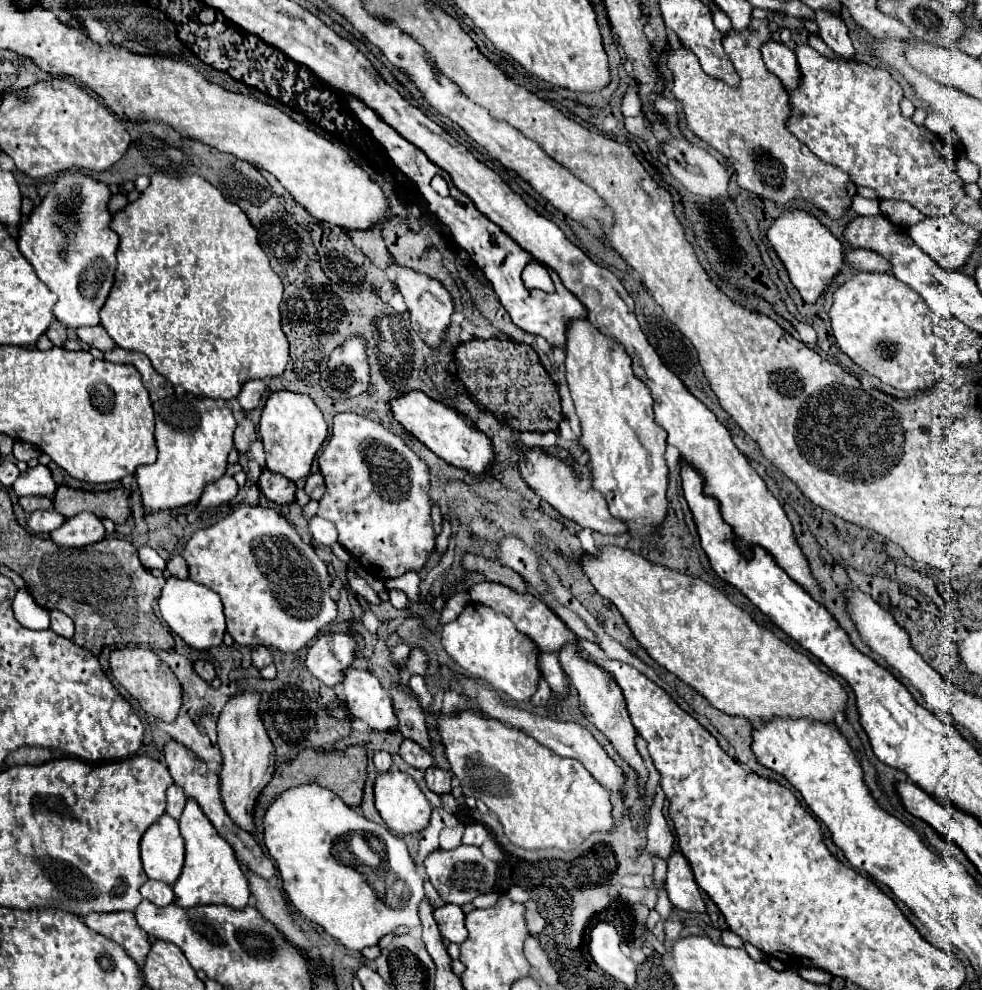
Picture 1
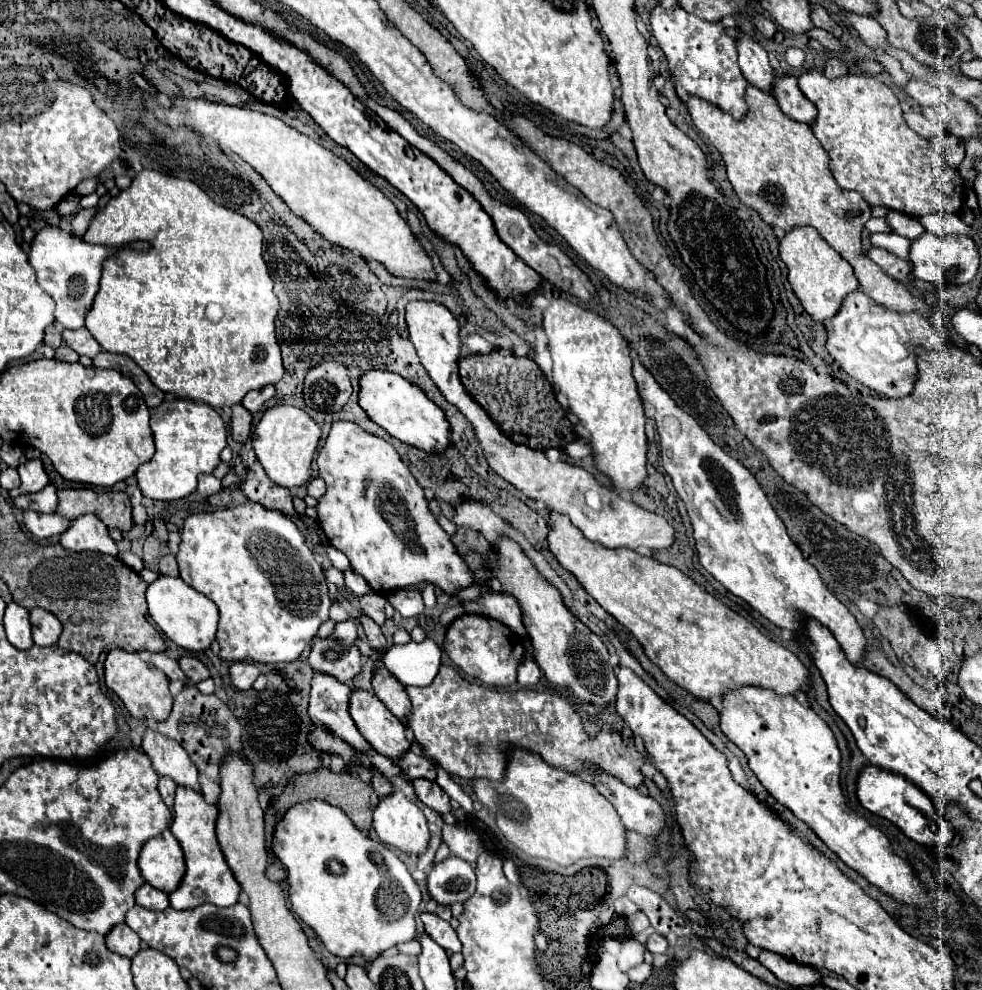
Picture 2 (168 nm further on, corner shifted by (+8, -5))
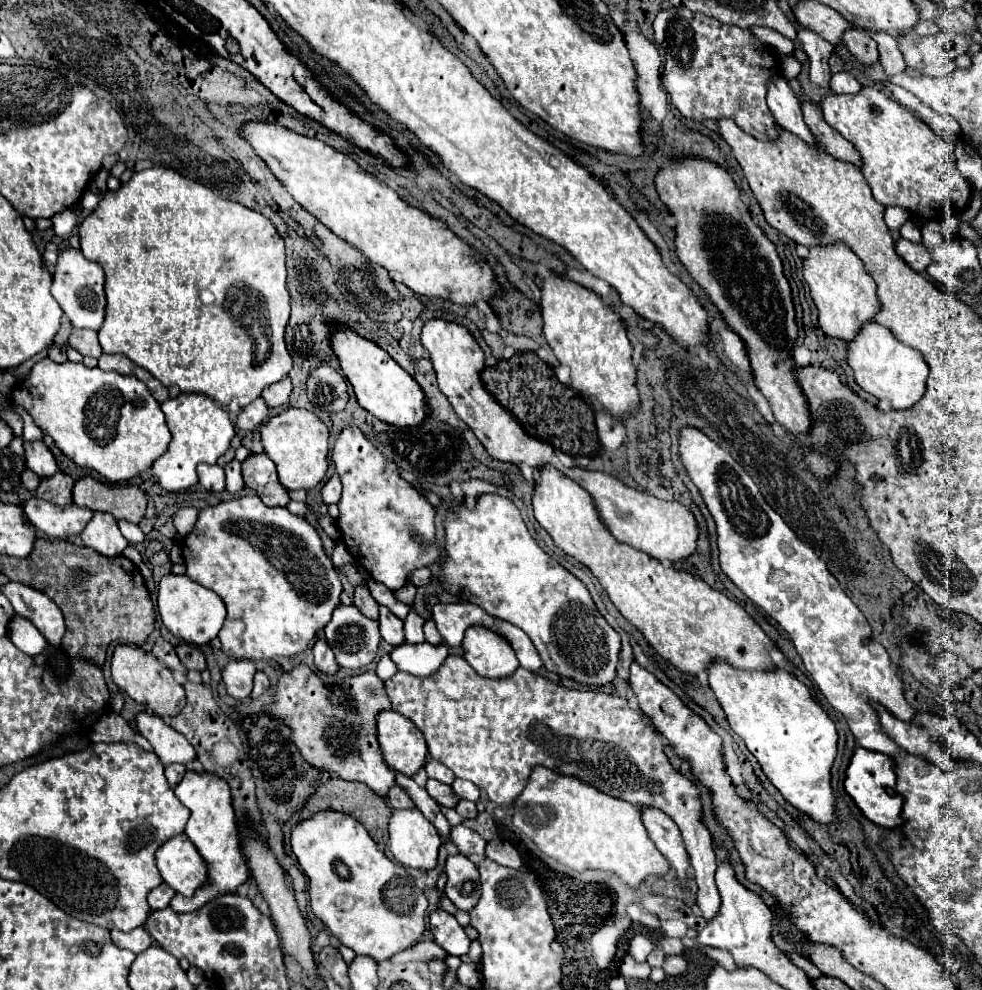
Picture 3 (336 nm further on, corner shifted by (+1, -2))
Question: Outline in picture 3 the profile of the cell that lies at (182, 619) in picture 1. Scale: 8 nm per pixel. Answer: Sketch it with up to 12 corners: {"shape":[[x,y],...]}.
{"shape":[[189,576],[157,586],[163,624],[187,644],[209,644],[223,600]]}

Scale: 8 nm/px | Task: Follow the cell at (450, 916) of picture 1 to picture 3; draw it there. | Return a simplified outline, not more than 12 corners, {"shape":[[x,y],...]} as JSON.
{"shape":[[431,912],[435,942],[453,956],[467,954],[471,940],[453,914]]}

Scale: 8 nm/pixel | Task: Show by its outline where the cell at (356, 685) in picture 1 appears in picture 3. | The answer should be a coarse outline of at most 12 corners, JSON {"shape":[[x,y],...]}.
{"shape":[[383,710],[379,744],[389,768],[413,778],[427,760],[409,718]]}

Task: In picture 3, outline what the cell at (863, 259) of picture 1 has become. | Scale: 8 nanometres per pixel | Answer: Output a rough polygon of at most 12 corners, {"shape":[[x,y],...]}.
{"shape":[[899,240],[897,254],[915,272],[925,272],[931,252],[923,244]]}

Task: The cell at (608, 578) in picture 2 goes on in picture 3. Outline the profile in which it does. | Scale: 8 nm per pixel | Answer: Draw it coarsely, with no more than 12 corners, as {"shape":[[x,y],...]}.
{"shape":[[539,470],[535,520],[661,658],[775,668],[735,600],[617,542],[589,492]]}

